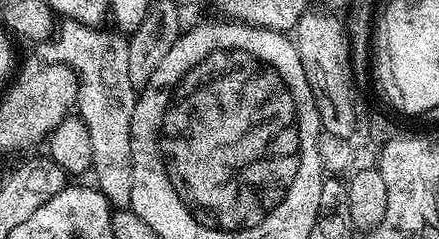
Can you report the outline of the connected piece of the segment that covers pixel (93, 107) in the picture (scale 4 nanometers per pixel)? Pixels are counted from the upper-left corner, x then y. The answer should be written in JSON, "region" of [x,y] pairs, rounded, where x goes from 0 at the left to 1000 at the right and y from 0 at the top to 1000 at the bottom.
{"region":[[[141,79],[121,151],[89,176],[82,205],[103,259],[144,264],[178,314],[173,477],[200,523],[210,586],[212,762],[226,808],[248,837],[253,870],[287,874],[301,841],[301,473],[310,372],[292,322],[289,167],[257,126],[232,121],[171,79]]]}

